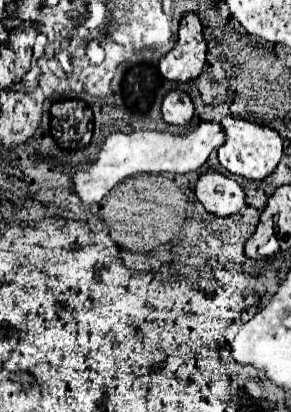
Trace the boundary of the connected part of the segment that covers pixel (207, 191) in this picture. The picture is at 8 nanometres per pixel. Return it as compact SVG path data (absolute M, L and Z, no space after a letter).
M207 171L197 179L195 197L209 213L221 217L233 215L245 205L245 193L239 183L215 171Z

